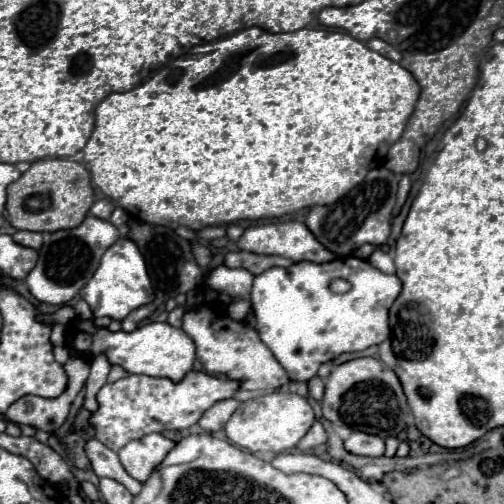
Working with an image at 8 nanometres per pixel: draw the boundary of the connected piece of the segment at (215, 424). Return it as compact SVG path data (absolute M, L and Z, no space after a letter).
M222 399L218 403L214 403L198 421L198 425L208 431L208 433L214 433L218 429L224 427L224 423L230 419L232 411L236 411L236 407L240 405L240 401L236 399Z

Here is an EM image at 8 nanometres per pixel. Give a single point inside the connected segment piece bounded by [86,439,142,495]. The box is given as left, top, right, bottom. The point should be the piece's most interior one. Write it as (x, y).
(105, 462)

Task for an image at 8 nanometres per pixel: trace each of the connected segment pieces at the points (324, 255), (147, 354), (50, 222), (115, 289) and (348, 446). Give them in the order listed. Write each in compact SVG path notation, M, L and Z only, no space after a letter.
M280 221L248 227L238 239L238 249L262 255L282 255L296 263L326 263L336 259L336 255L324 251L324 247L316 243L314 235L300 221Z
M74 319L74 323L70 323L70 329L68 329L66 345L72 349L72 353L78 353L78 355L96 357L100 353L106 353L112 365L120 365L128 373L148 375L148 377L166 377L174 383L182 381L186 373L192 371L194 359L196 359L194 341L182 329L176 329L168 323L148 323L140 329L134 329L132 333L124 333L124 331L110 333L108 329L94 327L92 319L90 321Z
M40 159L30 165L26 173L8 185L8 221L16 229L54 233L60 229L78 227L94 205L94 189L90 173L82 163L72 159Z
M118 239L104 253L100 267L84 287L84 299L88 301L94 317L110 317L114 321L122 321L130 311L154 301L154 289L148 277L146 261L132 239Z
M354 431L346 441L344 449L354 455L366 455L366 457L380 457L384 455L384 439L378 435L368 435L362 431Z

